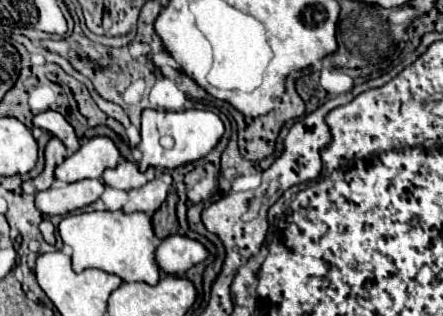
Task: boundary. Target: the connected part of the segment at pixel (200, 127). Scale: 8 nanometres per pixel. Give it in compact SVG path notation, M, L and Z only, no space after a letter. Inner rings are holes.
M145 109L141 115L141 159L139 159L139 169L147 171L147 167L161 167L161 169L175 169L179 165L197 161L205 157L223 137L223 121L211 113L211 111L199 111L199 109L187 109L187 111L155 111L155 109ZM161 137L173 137L173 147L165 149L161 147Z

